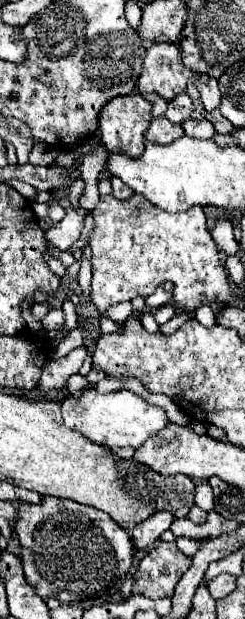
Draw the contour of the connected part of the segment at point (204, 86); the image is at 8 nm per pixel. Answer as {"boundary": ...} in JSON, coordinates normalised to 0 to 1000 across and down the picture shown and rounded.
{"boundary":[[[820,123],[820,136],[804,136],[804,145],[820,152],[820,165],[837,171],[837,178],[878,178],[902,165],[902,149],[886,142],[886,129],[853,126],[853,123]]]}

